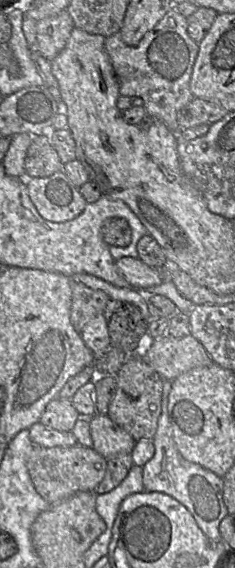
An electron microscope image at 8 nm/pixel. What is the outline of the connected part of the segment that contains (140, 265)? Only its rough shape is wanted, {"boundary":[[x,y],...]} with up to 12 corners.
{"boundary":[[138,257],[115,261],[120,275],[134,288],[162,283],[164,276]]}

